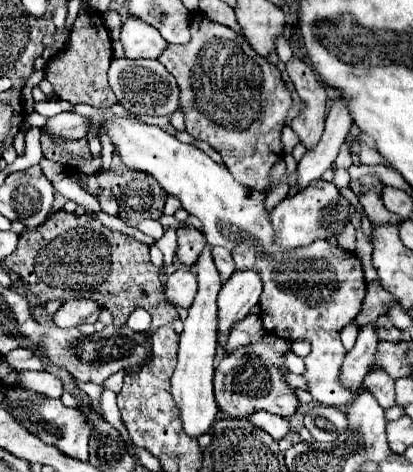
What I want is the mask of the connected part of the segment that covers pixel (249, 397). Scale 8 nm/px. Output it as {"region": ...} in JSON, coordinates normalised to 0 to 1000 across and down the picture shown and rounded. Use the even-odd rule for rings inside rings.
{"region":[[[642,708],[637,720],[622,720],[617,733],[584,733],[559,742],[535,758],[521,780],[521,847],[525,860],[550,873],[559,886],[593,886],[622,869],[642,869],[656,877],[676,877],[700,886],[724,864],[724,843],[709,822],[690,805],[695,775],[685,754],[705,746],[705,725],[680,720],[671,712]]]}

